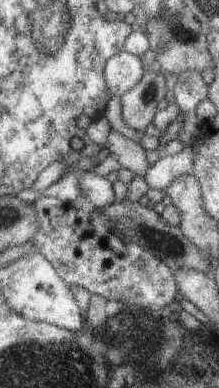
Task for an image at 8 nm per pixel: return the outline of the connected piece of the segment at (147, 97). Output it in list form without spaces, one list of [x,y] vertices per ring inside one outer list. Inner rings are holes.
[[[150,62],[142,79],[120,96],[123,120],[131,128],[144,130],[151,124],[157,105],[166,98],[166,72],[165,68]]]

